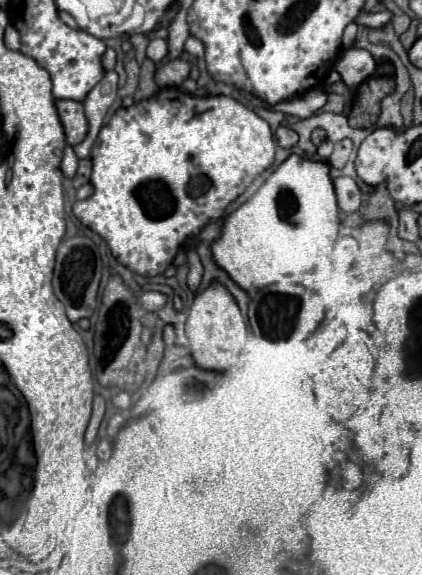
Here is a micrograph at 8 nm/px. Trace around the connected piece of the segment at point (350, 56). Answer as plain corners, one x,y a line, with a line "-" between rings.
349,48
345,50
335,68
337,72
341,74
341,80
347,84
347,86
359,86
365,78
369,78
376,69
376,62
371,58
369,52
365,50
357,50
357,48

